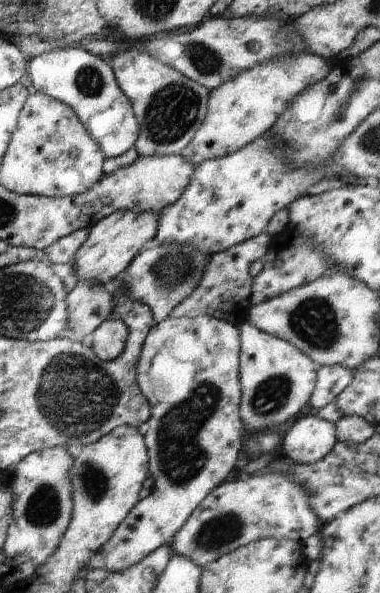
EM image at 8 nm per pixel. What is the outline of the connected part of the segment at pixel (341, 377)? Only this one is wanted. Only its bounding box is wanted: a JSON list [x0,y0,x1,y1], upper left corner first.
[309,365,353,410]

